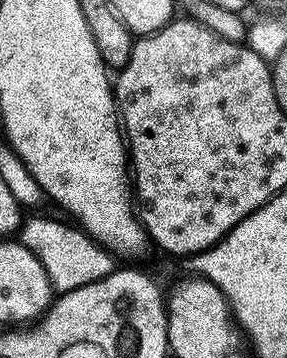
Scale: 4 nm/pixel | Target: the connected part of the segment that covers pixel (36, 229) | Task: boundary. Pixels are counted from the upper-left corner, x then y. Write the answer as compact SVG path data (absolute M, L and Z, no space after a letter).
M33 218L30 222L28 219L19 231L19 241L28 250L35 252L43 268L47 268L47 276L58 295L70 294L87 284L95 284L111 276L115 269L114 255L102 248L84 230L65 222L48 222L45 218Z

